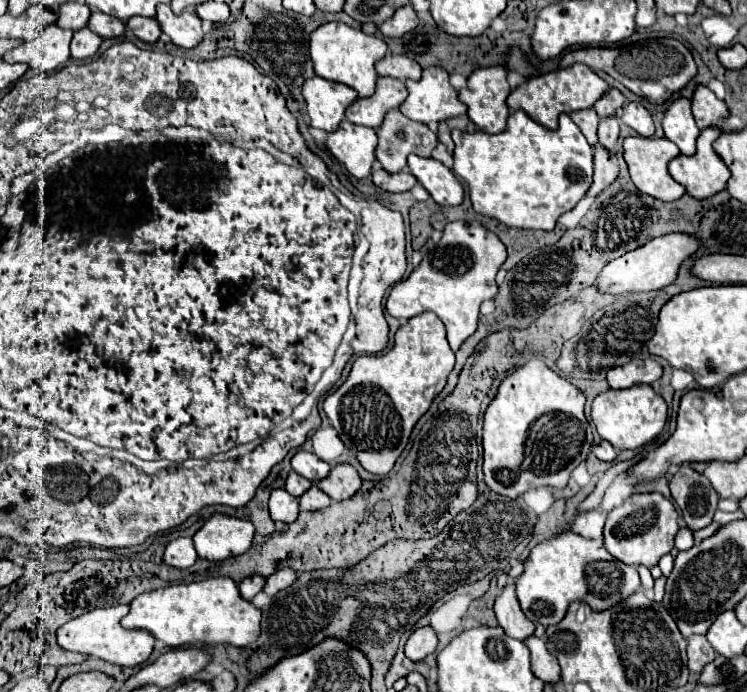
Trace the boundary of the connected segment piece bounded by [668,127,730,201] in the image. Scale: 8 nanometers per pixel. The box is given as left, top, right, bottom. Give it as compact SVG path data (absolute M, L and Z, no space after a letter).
M716 127L702 131L698 137L698 153L694 157L678 155L668 165L672 179L678 181L686 193L698 201L724 191L730 179L730 171L712 149L712 143L718 137L720 131Z

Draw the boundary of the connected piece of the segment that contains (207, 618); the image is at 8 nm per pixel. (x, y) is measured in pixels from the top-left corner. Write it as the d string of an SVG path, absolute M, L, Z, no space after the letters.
M210 577L138 595L130 603L130 613L122 619L122 625L128 629L148 629L168 647L216 643L248 647L260 637L260 615L262 611L252 601L242 599L238 585L230 577Z

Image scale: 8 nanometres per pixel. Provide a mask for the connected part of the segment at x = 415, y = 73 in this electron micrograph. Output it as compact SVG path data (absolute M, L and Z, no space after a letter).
M386 55L376 63L376 73L382 75L382 77L394 77L394 79L400 79L400 81L406 81L406 79L418 81L422 69L416 61L410 61L408 57Z

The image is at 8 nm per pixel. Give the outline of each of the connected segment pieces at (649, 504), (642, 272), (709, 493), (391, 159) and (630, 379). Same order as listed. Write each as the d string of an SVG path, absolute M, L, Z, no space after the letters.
M634 493L620 507L614 507L604 525L604 547L618 561L638 567L644 565L652 569L658 565L660 557L670 553L674 547L674 537L678 533L678 511L660 493Z
M666 235L666 237L656 237L654 241L628 251L626 255L610 261L600 277L596 279L596 287L600 293L610 293L610 295L624 295L624 293L632 293L632 291L654 291L654 289L662 289L666 285L670 285L676 279L678 267L680 263L690 257L700 245L690 239L690 237L682 237L682 235Z
M684 465L670 481L674 501L682 511L682 519L690 531L698 531L712 523L718 507L718 493L706 481L704 475L696 473L690 465Z
M390 109L386 113L376 135L376 159L390 173L402 171L410 153L430 157L438 145L438 137L428 125L404 117L398 109Z
M654 359L630 361L622 367L612 367L606 373L610 389L630 389L634 385L652 385L662 375L662 367Z

